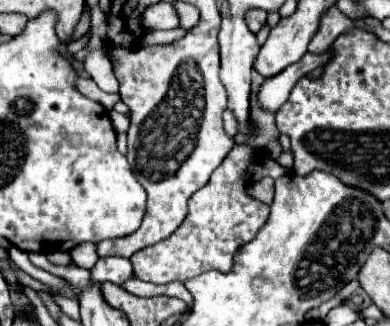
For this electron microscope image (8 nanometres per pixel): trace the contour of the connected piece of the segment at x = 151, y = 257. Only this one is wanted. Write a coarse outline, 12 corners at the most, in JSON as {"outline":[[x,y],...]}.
{"outline":[[253,148],[233,150],[191,196],[171,238],[131,256],[135,278],[231,270],[269,206],[245,192]]}

